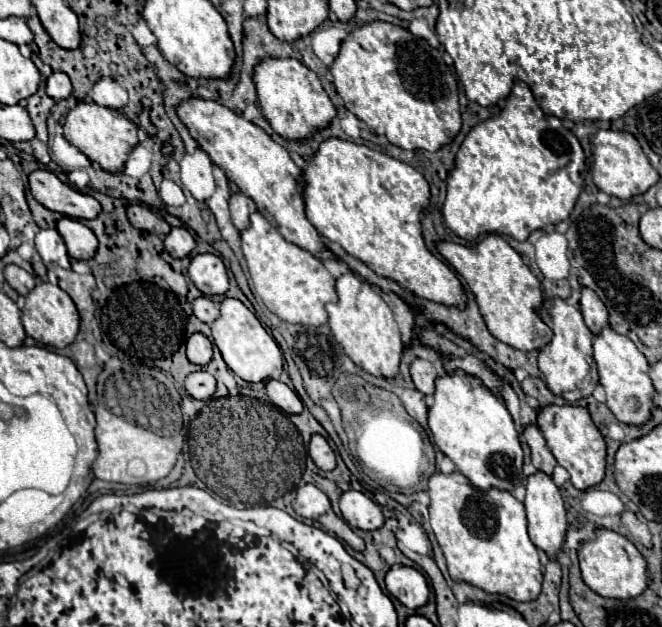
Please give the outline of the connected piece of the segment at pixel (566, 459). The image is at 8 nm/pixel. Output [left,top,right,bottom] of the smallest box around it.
[538,405,606,491]

